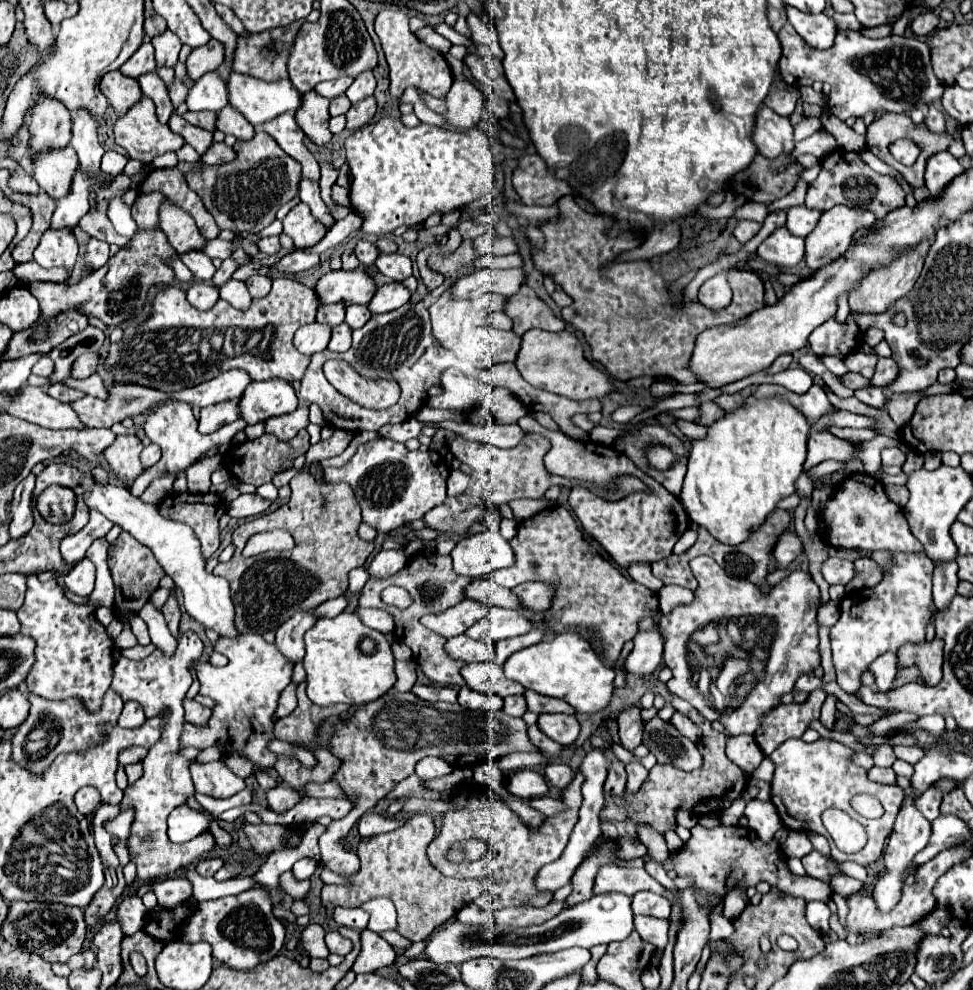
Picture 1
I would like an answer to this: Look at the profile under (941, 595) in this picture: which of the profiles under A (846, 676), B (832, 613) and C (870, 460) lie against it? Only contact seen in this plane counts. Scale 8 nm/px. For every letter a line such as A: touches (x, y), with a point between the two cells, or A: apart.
A: touches (931, 588)
B: apart
C: apart

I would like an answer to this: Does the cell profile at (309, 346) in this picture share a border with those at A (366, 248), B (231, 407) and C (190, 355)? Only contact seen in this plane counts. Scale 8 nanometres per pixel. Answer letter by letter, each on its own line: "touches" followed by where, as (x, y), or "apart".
A: apart
B: apart
C: touches (293, 339)

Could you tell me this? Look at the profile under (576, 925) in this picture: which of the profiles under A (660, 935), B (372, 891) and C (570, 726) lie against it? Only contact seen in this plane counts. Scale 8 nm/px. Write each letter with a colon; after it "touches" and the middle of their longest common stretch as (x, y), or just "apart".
A: touches (633, 921)
B: touches (435, 929)
C: apart

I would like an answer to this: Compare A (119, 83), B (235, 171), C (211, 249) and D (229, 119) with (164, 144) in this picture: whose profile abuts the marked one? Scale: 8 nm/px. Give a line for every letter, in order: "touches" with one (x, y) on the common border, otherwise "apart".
A: touches (130, 107)
B: apart
C: apart
D: apart

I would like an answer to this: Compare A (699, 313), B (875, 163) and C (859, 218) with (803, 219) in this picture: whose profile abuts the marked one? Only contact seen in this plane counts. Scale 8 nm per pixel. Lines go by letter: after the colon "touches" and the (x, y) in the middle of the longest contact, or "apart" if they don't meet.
A: apart
B: apart
C: touches (814, 227)

